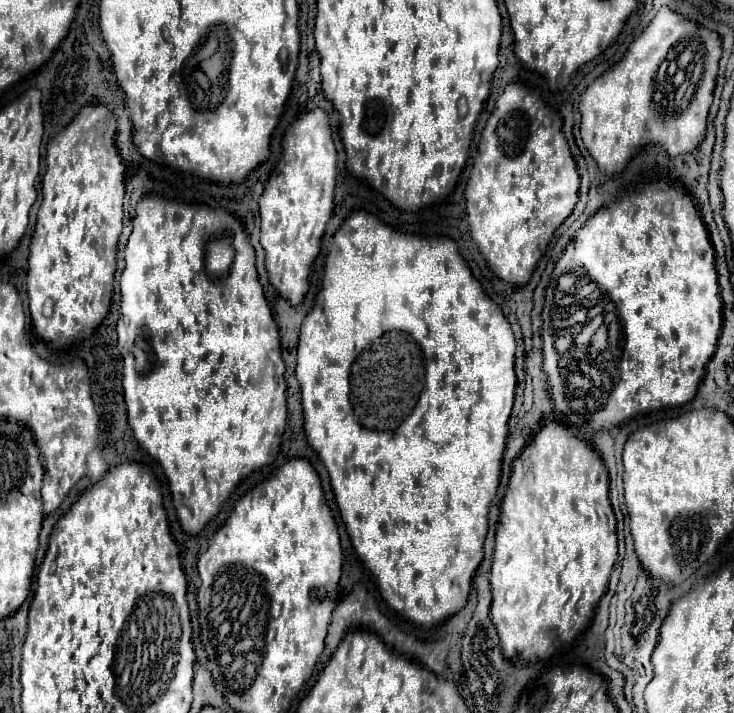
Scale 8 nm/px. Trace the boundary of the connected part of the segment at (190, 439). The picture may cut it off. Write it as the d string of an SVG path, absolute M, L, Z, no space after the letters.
M144 194L136 206L134 230L124 248L126 268L120 276L120 320L116 324L118 332L118 350L124 358L124 398L128 406L128 424L136 436L136 440L148 450L152 458L156 458L170 484L172 502L178 514L182 528L188 534L198 534L204 524L218 514L222 502L236 488L236 484L254 472L276 460L282 434L286 428L286 382L284 382L284 362L280 354L280 336L272 316L272 310L264 298L262 284L256 272L256 254L250 246L248 232L240 218L222 208L210 208L206 204L184 204L178 200L162 198L158 194Z

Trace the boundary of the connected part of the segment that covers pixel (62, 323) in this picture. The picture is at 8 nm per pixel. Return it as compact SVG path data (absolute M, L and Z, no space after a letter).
M86 104L86 108L82 108L82 112L78 112L78 116L74 116L74 120L56 138L52 138L48 142L48 146L46 146L46 174L44 174L44 180L42 180L42 196L44 196L44 200L40 204L36 230L34 230L34 236L32 236L32 242L30 242L28 298L30 298L30 314L32 314L34 330L42 340L50 342L52 346L68 346L78 338L92 336L92 332L100 326L100 322L108 314L110 300L112 300L114 270L116 270L116 246L118 246L118 238L122 234L125 220L124 208L122 208L122 200L124 200L125 196L125 177L126 169L122 160L120 160L118 150L116 150L116 116L104 104Z

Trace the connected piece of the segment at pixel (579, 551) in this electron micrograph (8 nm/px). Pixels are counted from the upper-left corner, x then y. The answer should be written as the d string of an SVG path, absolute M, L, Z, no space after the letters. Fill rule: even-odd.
M544 422L536 434L530 436L528 444L522 448L522 452L512 462L512 474L506 488L506 496L500 504L500 518L496 528L496 546L492 556L492 572L490 572L490 584L492 584L492 608L490 618L498 630L500 648L506 658L522 658L522 662L532 662L536 658L550 658L556 650L556 640L564 634L564 640L572 642L576 634L580 634L588 622L594 616L594 608L598 600L604 596L608 588L608 578L612 572L612 566L616 562L616 518L612 512L610 496L608 496L608 470L600 458L600 454L584 440L578 440L574 432L560 424L560 422Z

